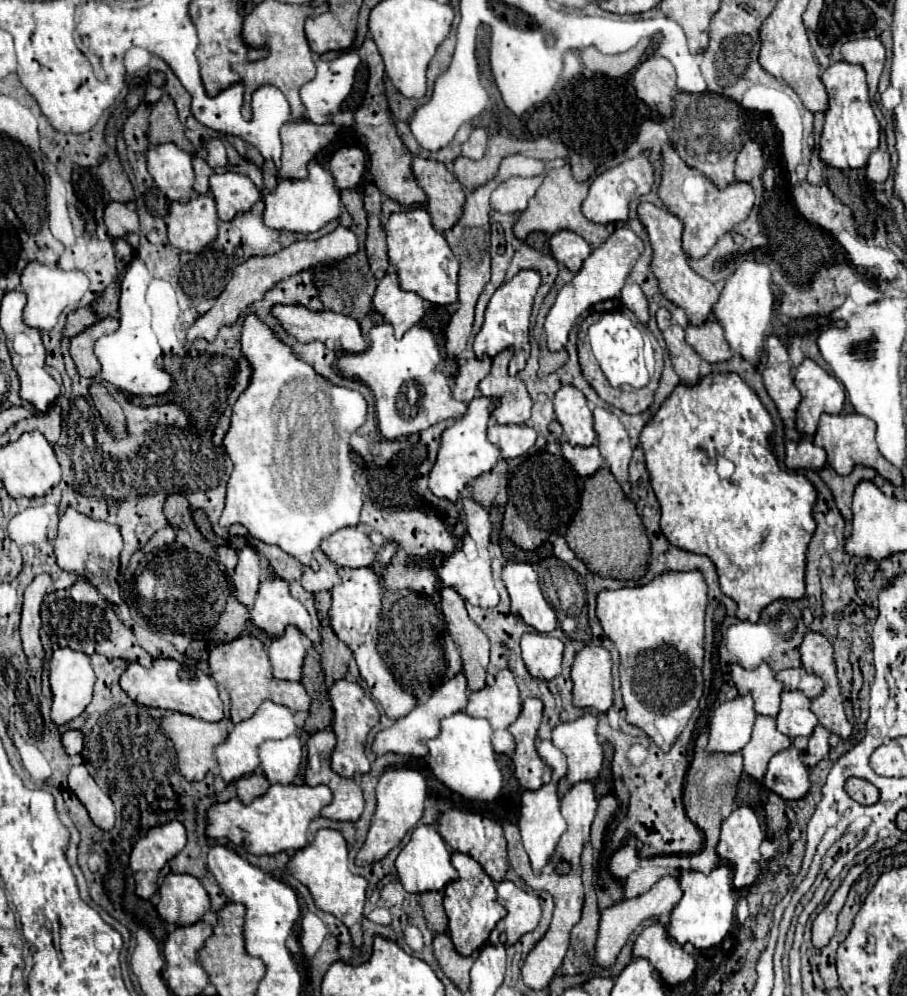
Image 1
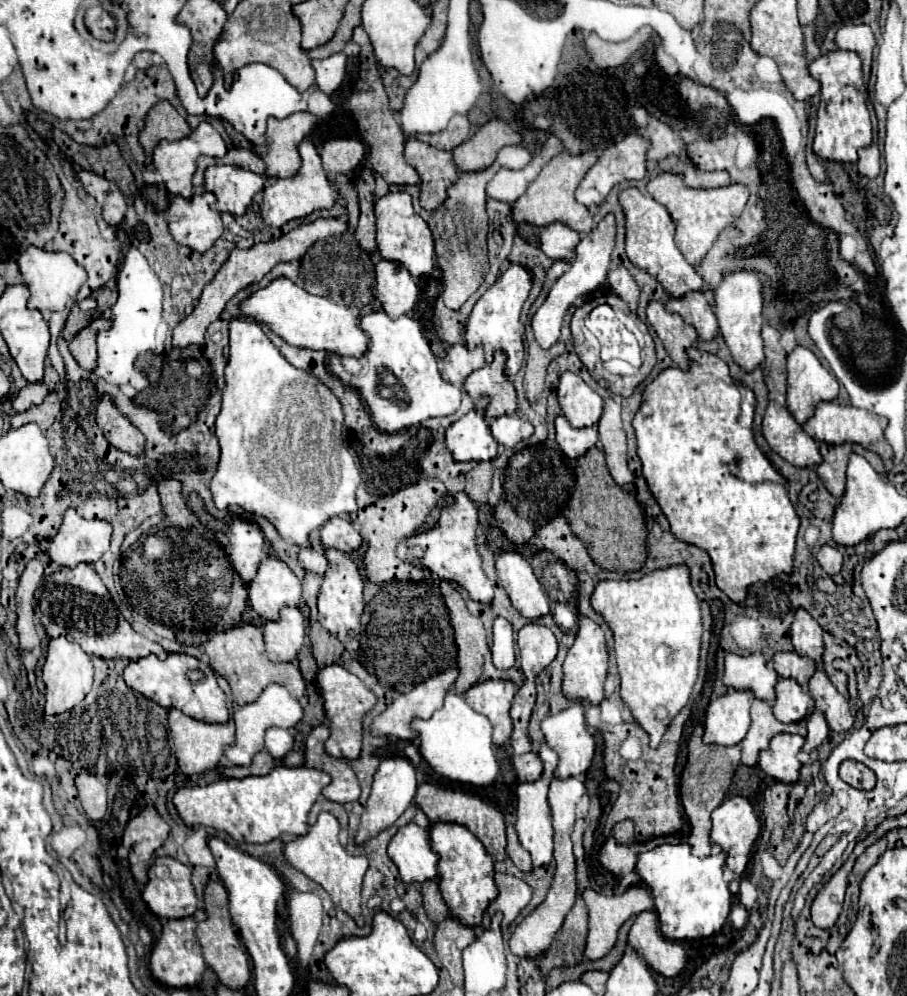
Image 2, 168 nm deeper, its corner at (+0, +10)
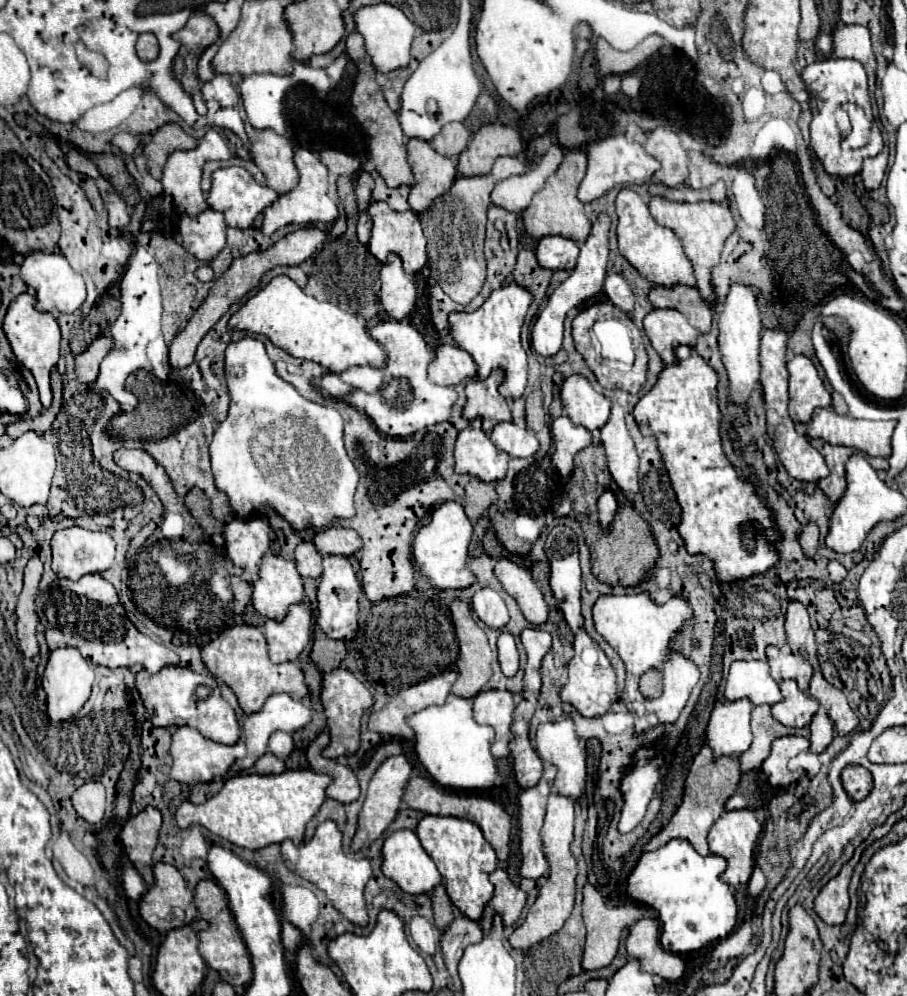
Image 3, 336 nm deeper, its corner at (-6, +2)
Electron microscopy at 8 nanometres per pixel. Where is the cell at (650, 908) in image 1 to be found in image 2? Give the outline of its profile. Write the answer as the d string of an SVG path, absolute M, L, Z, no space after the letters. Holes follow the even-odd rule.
M629 887L625 893L621 895L599 895L595 893L593 889L587 889L583 893L583 899L589 907L589 937L587 937L587 949L585 949L585 955L589 959L601 959L605 957L615 941L617 941L617 931L619 927L631 917L631 915L637 915L641 911L649 911L653 909L653 895L647 887Z

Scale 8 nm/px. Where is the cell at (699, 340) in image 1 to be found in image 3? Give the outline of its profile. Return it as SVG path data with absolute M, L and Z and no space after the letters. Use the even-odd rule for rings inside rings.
M655 285L649 291L649 301L653 303L653 307L659 307L659 309L663 309L663 307L679 309L679 313L683 313L687 317L687 321L701 333L707 333L711 329L713 311L703 301L703 297L699 295L699 291L695 287Z

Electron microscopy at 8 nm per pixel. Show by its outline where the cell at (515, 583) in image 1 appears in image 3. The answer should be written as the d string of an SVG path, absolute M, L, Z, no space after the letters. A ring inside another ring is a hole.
M499 559L495 565L495 575L501 581L503 589L517 601L529 623L543 625L547 621L549 607L543 599L543 593L533 583L529 571L509 559Z

